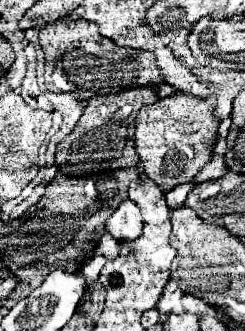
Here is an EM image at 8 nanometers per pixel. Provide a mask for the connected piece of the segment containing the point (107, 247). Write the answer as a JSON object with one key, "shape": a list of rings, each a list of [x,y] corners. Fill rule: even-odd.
{"shape":[[[104,233],[104,235],[100,237],[98,249],[100,249],[100,253],[102,253],[106,259],[114,259],[114,257],[118,257],[118,253],[120,253],[118,241],[116,241],[114,237],[110,237],[108,233]]]}

